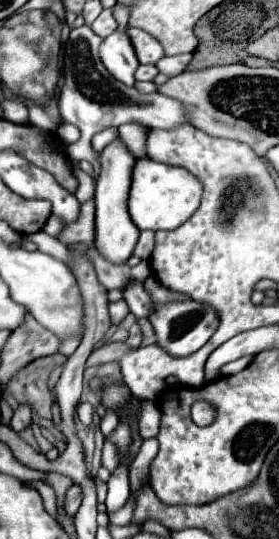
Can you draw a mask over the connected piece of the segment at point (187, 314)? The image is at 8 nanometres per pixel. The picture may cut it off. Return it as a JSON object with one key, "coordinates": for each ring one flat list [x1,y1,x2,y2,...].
{"coordinates":[[194,299,168,301,162,305,156,305,154,313,150,313,148,319,156,331,158,345,174,357,186,357,186,355,198,351,214,335,214,331,218,329,218,323,220,323,218,313,212,305,204,305]]}

